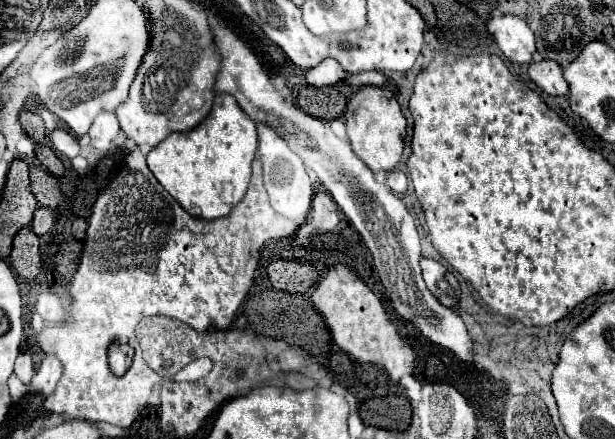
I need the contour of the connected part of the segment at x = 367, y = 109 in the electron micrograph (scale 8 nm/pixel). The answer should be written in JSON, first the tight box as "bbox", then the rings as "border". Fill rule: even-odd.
{"bbox":[325,85,407,173],"border":[[[373,85],[361,87],[351,97],[351,101],[347,103],[347,111],[345,111],[347,132],[344,123],[339,119],[325,122],[329,123],[329,127],[335,133],[335,137],[339,137],[339,139],[347,141],[349,145],[353,145],[355,155],[371,171],[375,171],[375,173],[377,171],[393,171],[399,165],[403,149],[405,149],[405,139],[403,137],[407,135],[407,121],[405,121],[405,115],[401,111],[401,105],[397,103],[397,99],[395,99],[391,89],[373,87]]]}

